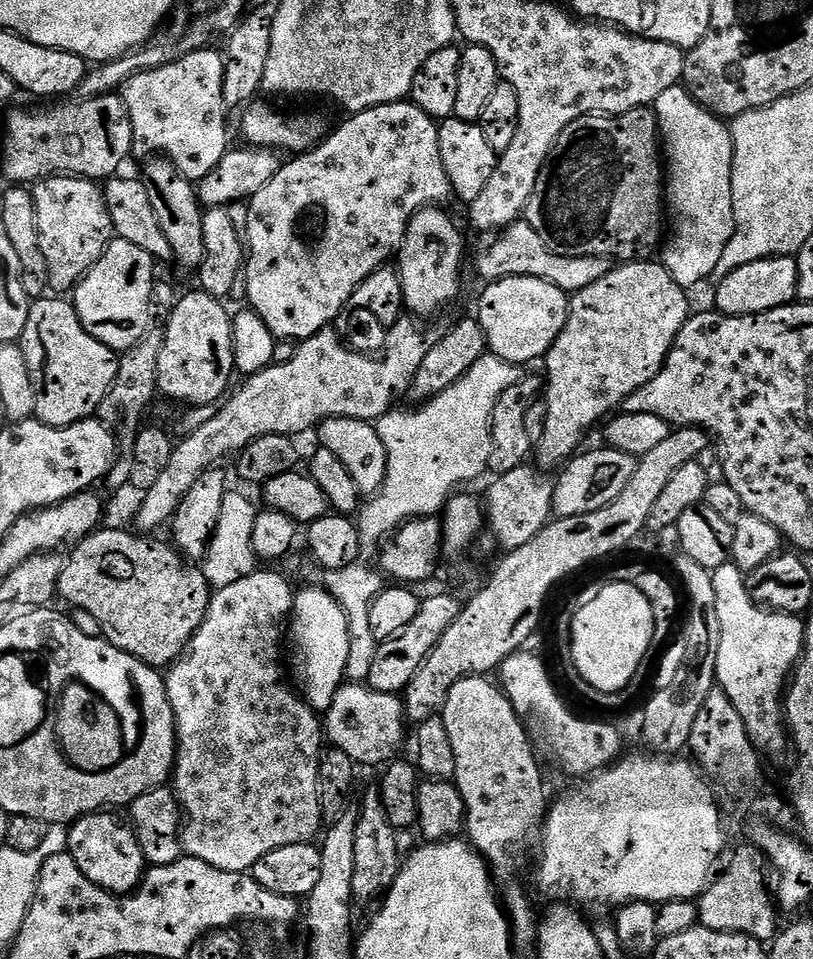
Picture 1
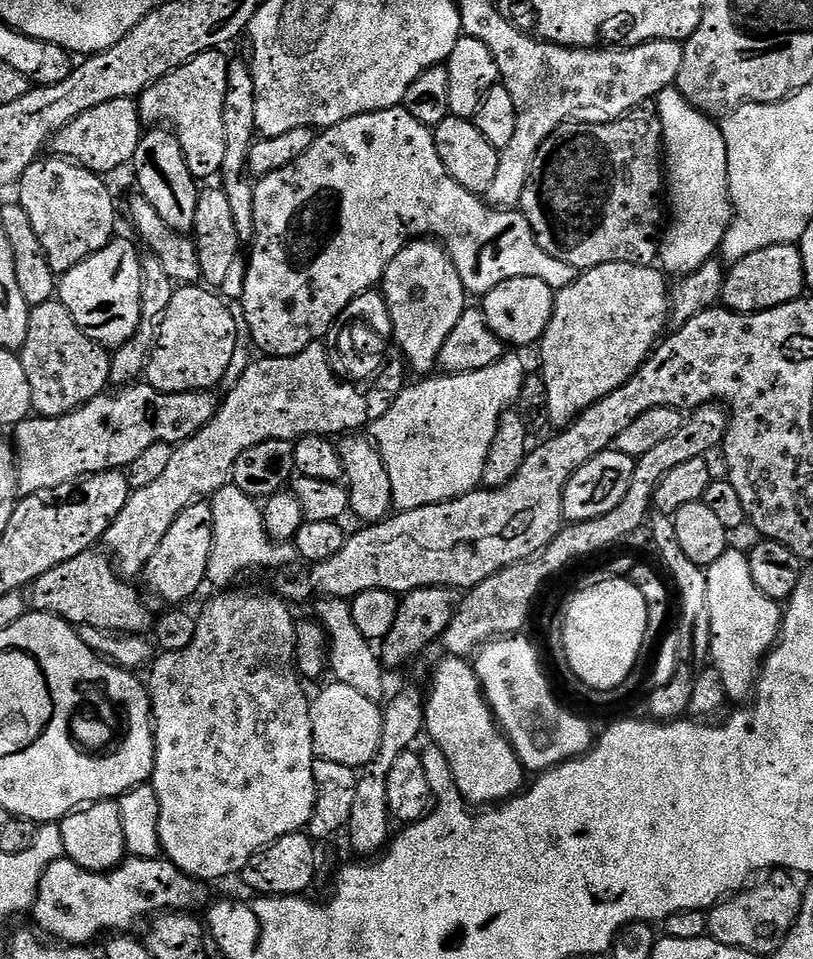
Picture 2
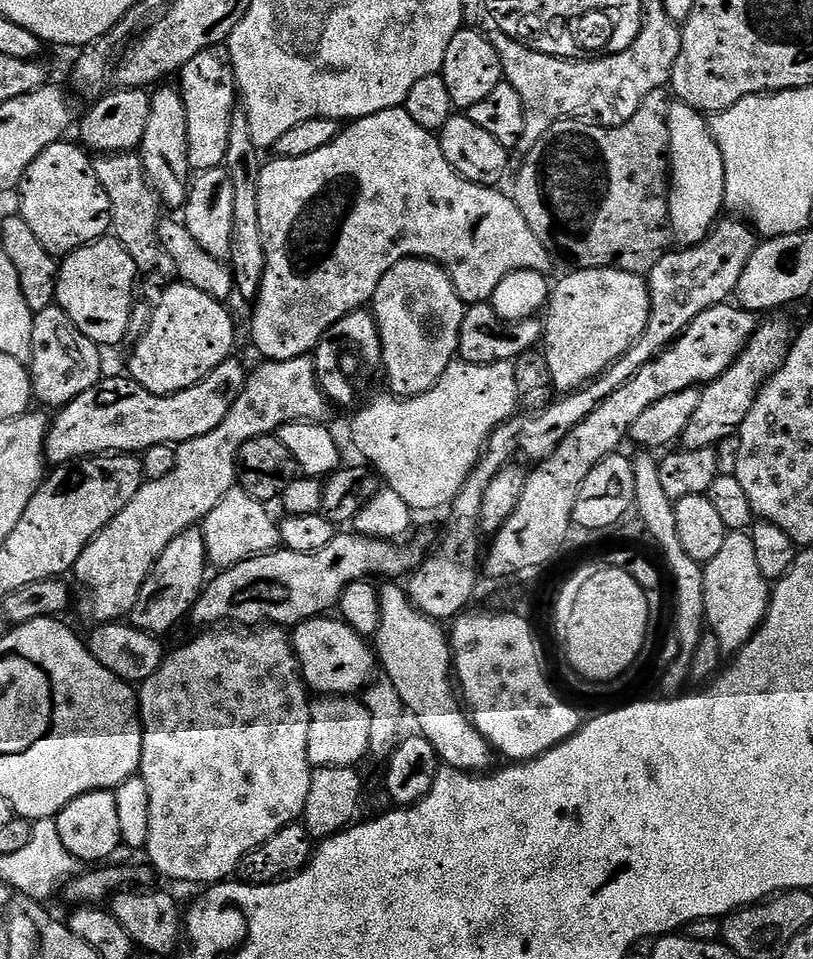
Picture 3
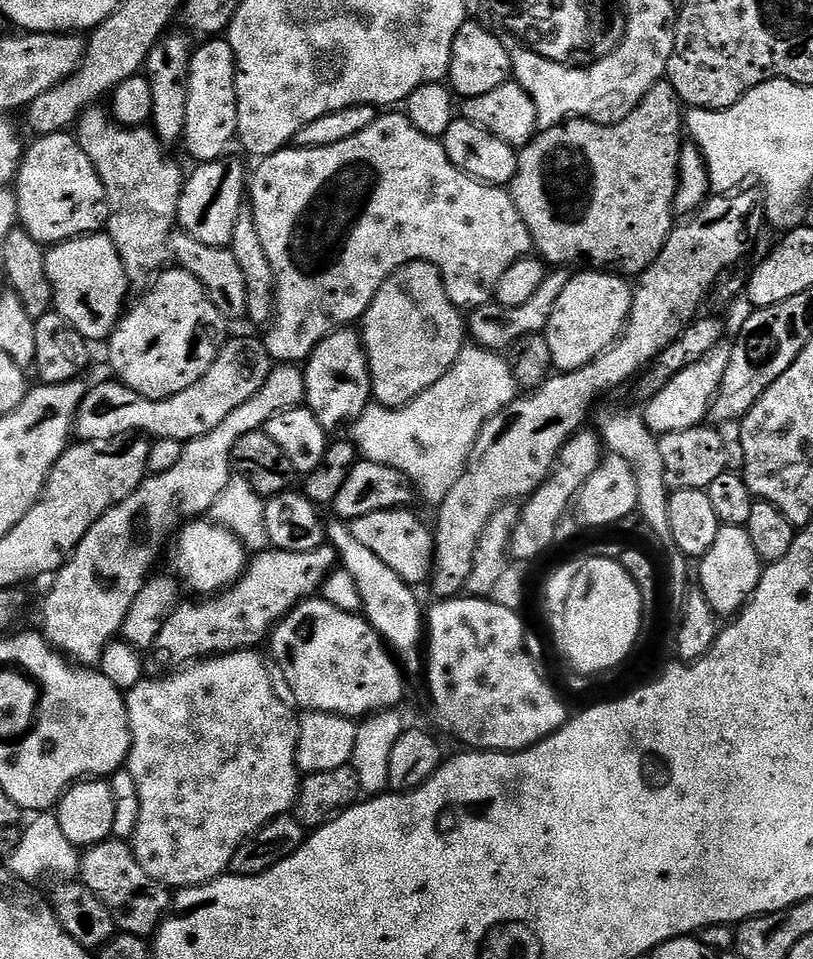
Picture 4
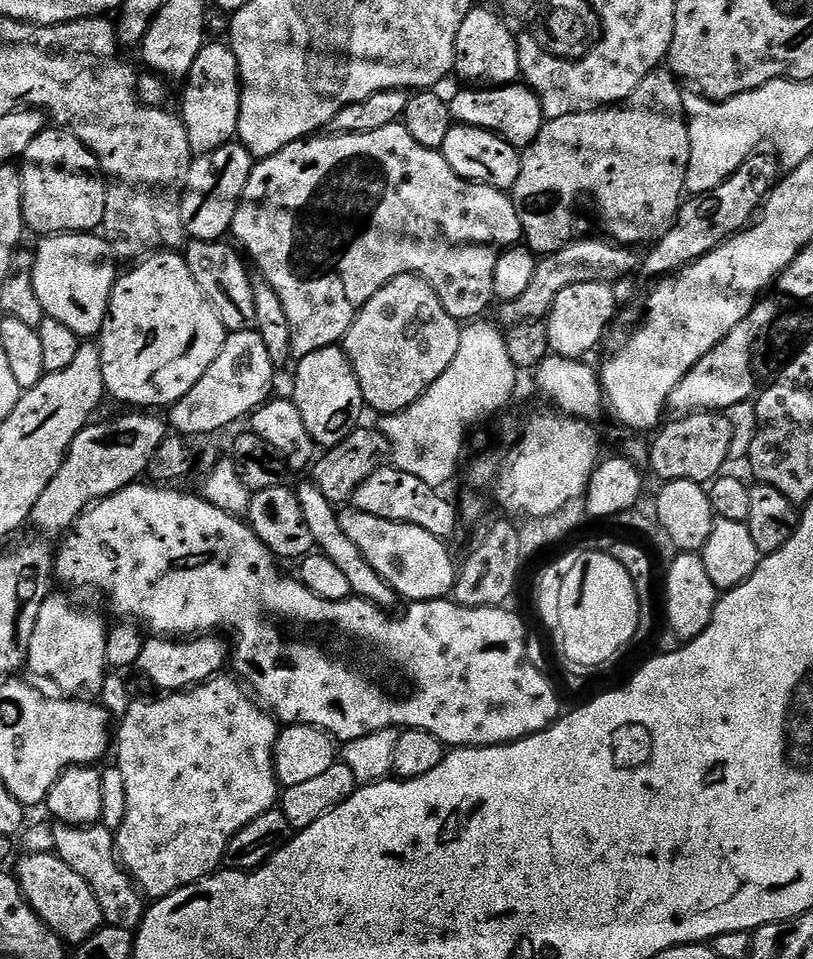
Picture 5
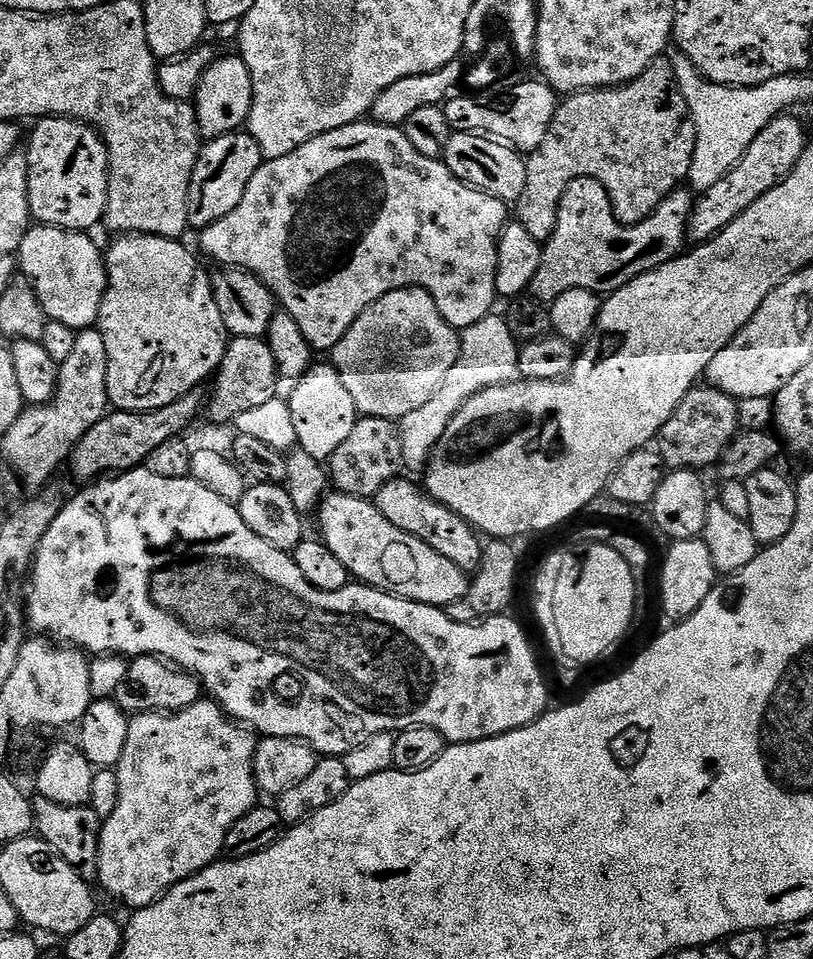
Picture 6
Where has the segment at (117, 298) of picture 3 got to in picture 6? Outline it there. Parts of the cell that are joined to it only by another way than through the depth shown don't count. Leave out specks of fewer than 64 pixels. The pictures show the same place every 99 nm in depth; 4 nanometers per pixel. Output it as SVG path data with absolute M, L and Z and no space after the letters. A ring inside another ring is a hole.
M32 226L29 227L26 238L22 238L18 257L19 271L25 278L31 280L49 320L57 320L77 330L91 328L99 321L102 298L108 285L108 268L104 264L105 253L90 237L91 235L82 232L67 232L64 228Z

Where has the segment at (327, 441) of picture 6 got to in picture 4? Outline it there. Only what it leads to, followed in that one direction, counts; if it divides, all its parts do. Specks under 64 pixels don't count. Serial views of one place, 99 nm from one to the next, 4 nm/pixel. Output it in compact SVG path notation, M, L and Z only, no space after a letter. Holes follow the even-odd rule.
M351 327L340 328L323 340L303 365L304 404L322 422L330 434L340 434L352 425L372 400L372 379L368 369L368 356L359 331Z

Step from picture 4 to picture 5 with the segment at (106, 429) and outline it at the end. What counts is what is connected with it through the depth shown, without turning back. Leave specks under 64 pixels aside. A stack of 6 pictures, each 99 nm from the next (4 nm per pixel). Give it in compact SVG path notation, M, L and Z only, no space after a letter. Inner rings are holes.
M255 330L228 332L224 338L224 349L210 362L210 370L198 378L198 382L176 404L171 405L170 424L179 435L189 438L212 436L240 419L251 417L273 395L272 383L278 369L270 362L262 338Z

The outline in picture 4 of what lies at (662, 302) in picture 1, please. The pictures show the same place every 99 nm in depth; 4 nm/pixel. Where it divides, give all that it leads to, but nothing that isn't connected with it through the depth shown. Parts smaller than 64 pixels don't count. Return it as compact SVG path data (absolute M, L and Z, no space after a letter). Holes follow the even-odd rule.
M580 270L566 282L566 290L550 314L548 331L552 367L560 372L573 372L602 354L616 341L632 309L633 285L625 277L603 270Z

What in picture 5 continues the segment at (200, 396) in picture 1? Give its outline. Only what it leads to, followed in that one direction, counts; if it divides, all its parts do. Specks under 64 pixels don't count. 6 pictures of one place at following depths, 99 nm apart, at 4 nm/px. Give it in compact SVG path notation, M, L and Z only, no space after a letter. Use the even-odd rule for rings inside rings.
M161 250L155 254L149 254L143 257L135 266L129 268L132 269L125 276L123 273L117 279L112 291L112 297L108 303L108 317L104 323L104 329L100 331L98 337L98 347L102 354L104 391L111 399L113 396L114 399L121 400L124 404L133 404L136 407L133 409L136 410L164 410L179 402L196 385L198 378L202 378L202 374L206 374L206 370L210 370L210 362L214 362L214 358L218 358L218 354L224 349L226 329L224 323L218 318L214 306L210 306L206 294L202 294L198 282L194 282L194 274L190 274L190 266L186 266L184 257L179 251Z

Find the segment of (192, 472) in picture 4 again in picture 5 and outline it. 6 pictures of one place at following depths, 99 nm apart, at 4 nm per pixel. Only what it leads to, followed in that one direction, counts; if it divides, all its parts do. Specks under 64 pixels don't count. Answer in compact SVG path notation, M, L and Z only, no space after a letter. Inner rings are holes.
M50 594L46 602L42 602L42 610L38 610L38 622L34 622L34 634L30 637L27 671L61 688L65 697L99 697L109 671L106 658L109 625L104 625L98 613L79 608L66 597L56 595Z

